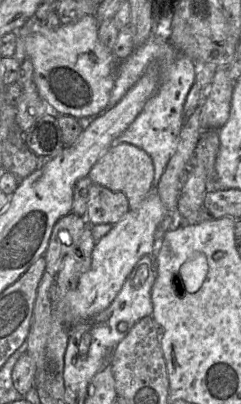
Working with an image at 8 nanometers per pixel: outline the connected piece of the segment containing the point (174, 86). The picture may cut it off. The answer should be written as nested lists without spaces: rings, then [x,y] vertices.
[[[169,29],[168,34],[152,34],[143,45],[135,48],[128,58],[119,61],[115,84],[111,91],[107,108],[116,106],[123,96],[138,82],[152,61],[157,61],[161,67],[159,87],[156,93],[146,102],[143,110],[135,120],[116,139],[116,144],[129,143],[147,152],[154,165],[152,190],[155,190],[169,160],[176,151],[180,132],[184,125],[184,104],[190,89],[196,83],[196,74],[198,72],[198,65],[188,56],[179,52],[170,42]]]

